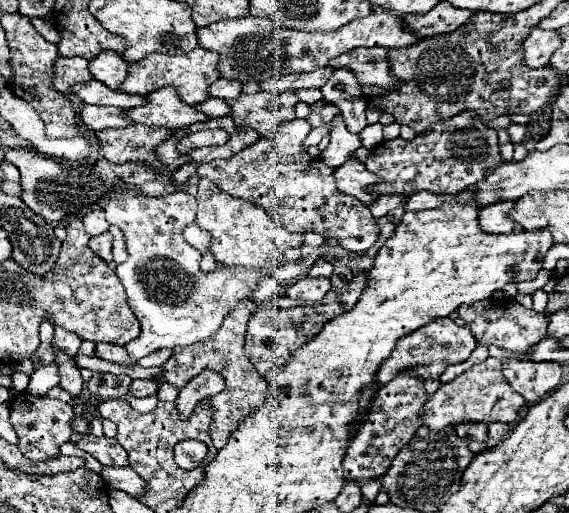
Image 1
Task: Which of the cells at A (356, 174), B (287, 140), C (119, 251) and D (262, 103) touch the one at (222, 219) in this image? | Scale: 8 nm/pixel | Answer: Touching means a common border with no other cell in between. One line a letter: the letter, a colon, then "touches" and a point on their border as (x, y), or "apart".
A: apart
B: touches (251, 203)
C: apart
D: apart

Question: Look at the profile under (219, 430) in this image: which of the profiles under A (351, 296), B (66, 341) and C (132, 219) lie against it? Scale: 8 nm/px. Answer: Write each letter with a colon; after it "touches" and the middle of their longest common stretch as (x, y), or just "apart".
A: touches (246, 353)
B: apart
C: touches (215, 332)

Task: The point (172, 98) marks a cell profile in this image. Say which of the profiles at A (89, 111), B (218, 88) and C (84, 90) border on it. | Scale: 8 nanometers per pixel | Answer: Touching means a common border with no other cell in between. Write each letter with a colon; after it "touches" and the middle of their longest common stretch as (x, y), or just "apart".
A: touches (125, 118)
B: apart
C: touches (136, 106)

